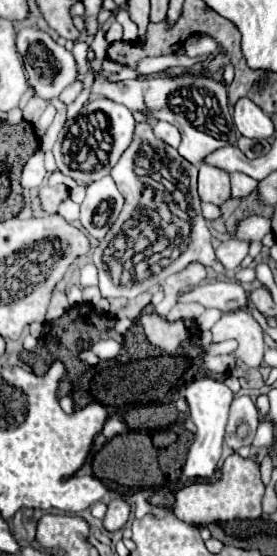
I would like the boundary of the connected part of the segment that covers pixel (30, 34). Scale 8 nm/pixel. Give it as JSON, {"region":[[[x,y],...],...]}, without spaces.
{"region":[[[23,27],[17,33],[17,49],[25,61],[29,85],[35,87],[35,93],[39,97],[43,97],[43,99],[59,97],[59,93],[77,79],[77,65],[75,65],[73,55],[65,47],[57,45],[47,33],[39,31],[37,27]]]}

